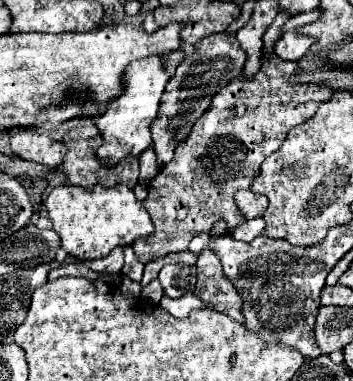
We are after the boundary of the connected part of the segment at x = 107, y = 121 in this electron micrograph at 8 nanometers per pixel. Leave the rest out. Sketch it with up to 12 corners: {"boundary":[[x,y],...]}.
{"boundary":[[157,56],[127,66],[125,92],[95,120],[113,168],[151,146],[169,76]]}

